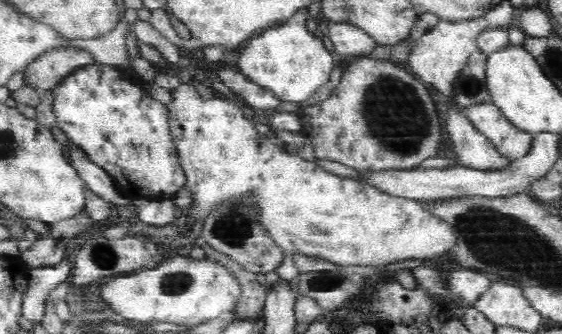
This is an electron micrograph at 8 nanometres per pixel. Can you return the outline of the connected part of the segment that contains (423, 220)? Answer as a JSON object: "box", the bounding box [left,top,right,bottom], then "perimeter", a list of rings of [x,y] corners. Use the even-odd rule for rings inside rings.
{"box":[167,85,457,271],"perimeter":[[[182,85],[172,95],[173,102],[167,106],[170,128],[187,174],[186,186],[195,196],[188,213],[190,217],[206,218],[221,201],[242,197],[254,189],[260,201],[262,225],[288,256],[301,253],[330,262],[341,271],[340,268],[347,266],[390,266],[408,260],[438,260],[452,254],[457,243],[454,231],[436,216],[431,216],[422,202],[388,196],[355,179],[329,173],[314,161],[302,159],[298,153],[287,153],[270,143],[269,137],[260,136],[253,121],[244,117],[241,106],[234,100],[216,94],[203,101],[192,85]]]}

